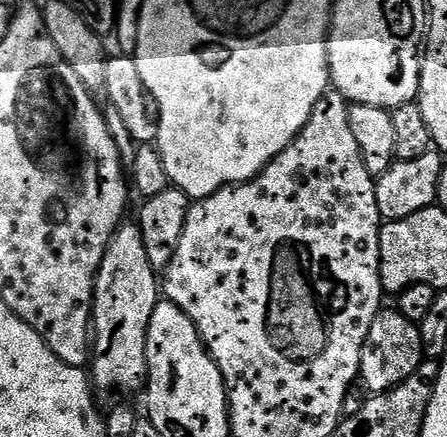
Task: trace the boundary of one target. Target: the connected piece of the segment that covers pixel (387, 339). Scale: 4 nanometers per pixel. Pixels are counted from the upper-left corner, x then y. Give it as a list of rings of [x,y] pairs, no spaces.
[[[385,306],[377,313],[375,322],[371,322],[371,330],[367,330],[367,338],[361,351],[359,380],[360,383],[366,384],[364,387],[370,393],[390,392],[392,388],[397,388],[407,378],[411,378],[411,374],[419,370],[424,360],[423,342],[418,324],[403,318],[403,314],[399,314],[396,307]]]

